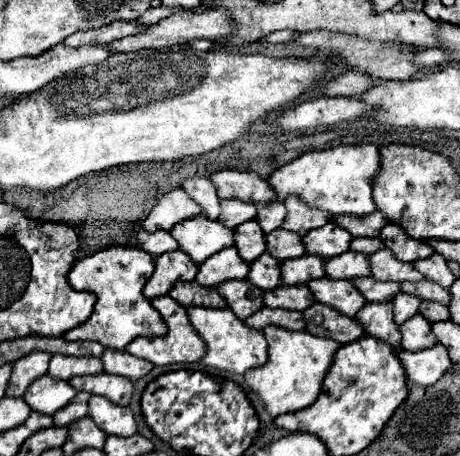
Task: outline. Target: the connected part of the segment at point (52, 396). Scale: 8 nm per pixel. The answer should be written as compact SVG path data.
M42 375L28 387L24 401L34 411L54 415L58 409L68 405L76 397L76 393L78 391L72 389L72 385L68 385L68 381L60 381L60 379L52 379L50 375Z

